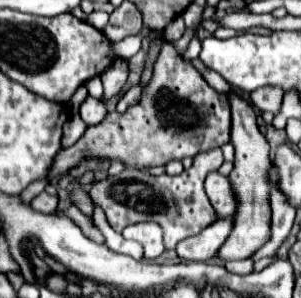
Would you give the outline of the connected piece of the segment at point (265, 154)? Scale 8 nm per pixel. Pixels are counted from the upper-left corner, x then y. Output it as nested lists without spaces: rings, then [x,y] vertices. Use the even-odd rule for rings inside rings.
[[[229,91],[227,95],[231,101],[231,145],[235,147],[235,167],[229,175],[229,181],[233,191],[237,191],[237,211],[233,217],[231,237],[227,237],[217,253],[223,261],[251,257],[259,247],[263,247],[263,243],[267,243],[271,235],[271,207],[267,187],[267,171],[271,165],[269,143],[255,123],[253,105],[235,91]]]

